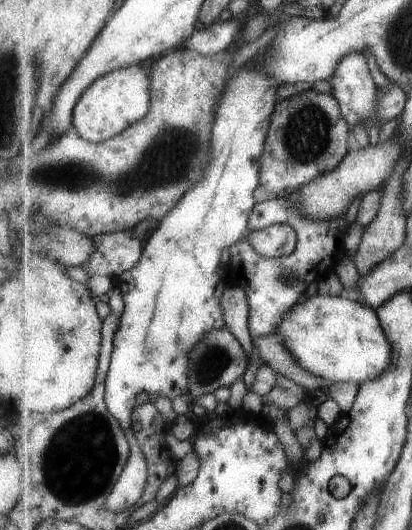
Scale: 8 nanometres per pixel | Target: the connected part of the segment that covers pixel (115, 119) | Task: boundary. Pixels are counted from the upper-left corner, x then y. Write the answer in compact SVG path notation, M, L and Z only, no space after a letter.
M133 64L116 69L97 79L85 92L84 97L81 98L76 107L73 123L79 135L95 143L106 142L128 130L132 125L139 123L142 119L147 118L152 110L152 73L153 71L149 73L142 64Z

